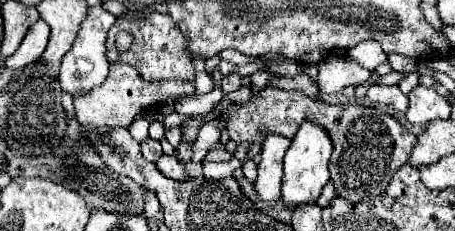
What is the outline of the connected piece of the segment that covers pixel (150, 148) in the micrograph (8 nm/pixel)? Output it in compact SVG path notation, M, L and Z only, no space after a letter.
M146 138L146 142L142 142L142 156L148 160L148 162L156 162L160 156L162 156L162 146L158 140L152 140L152 138Z

